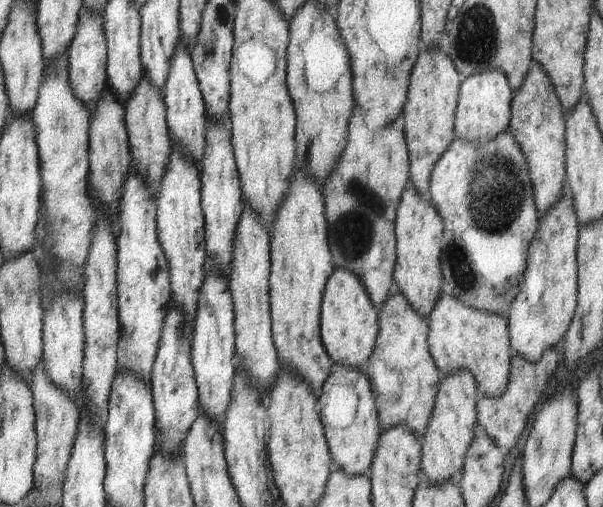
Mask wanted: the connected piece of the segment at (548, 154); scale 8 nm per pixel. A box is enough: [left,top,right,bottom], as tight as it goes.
[511,63,563,217]

